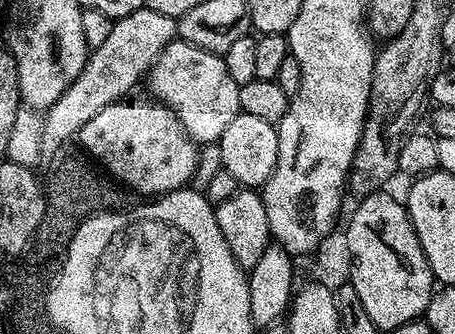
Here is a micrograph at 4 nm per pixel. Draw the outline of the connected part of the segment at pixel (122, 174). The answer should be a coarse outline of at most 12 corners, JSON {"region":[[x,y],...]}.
{"region":[[154,98],[105,105],[78,133],[139,197],[194,180],[200,144]]}

